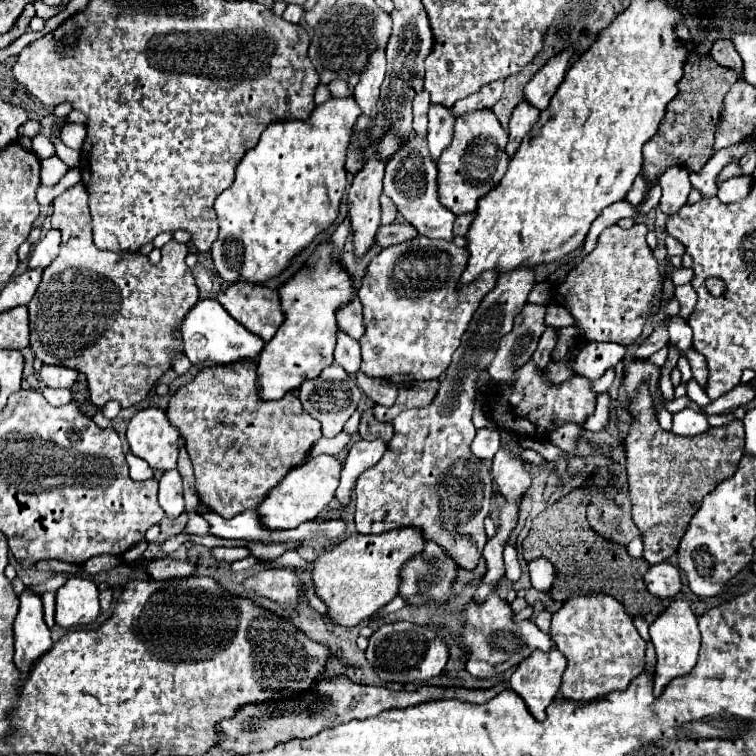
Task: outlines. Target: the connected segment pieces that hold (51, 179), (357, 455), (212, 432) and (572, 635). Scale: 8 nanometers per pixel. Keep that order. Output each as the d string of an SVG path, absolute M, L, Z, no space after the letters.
M58 156L42 160L40 166L40 180L44 186L54 186L68 172L68 166Z
M358 440L352 448L350 448L350 454L344 462L344 468L342 468L342 476L340 476L340 486L338 486L338 492L336 492L336 500L340 502L342 508L346 508L350 502L352 502L352 490L354 490L354 484L358 480L358 476L376 466L382 458L386 450L386 444L382 440L374 440L374 442L368 442L368 440Z
M234 362L228 366L204 368L190 384L182 386L170 398L166 410L168 420L180 430L190 454L200 502L224 518L234 518L236 514L254 510L262 502L264 494L272 488L272 484L280 482L288 470L300 466L308 458L312 446L322 436L320 424L304 412L300 400L292 392L282 400L266 402L258 398L254 374L254 362Z
M576 596L568 598L558 612L552 614L550 624L550 638L556 644L556 648L566 656L568 666L562 676L560 694L564 700L576 700L576 702L590 702L598 700L610 692L626 690L628 684L644 670L644 650L646 642L636 632L632 618L624 612L622 604L616 602L612 596Z

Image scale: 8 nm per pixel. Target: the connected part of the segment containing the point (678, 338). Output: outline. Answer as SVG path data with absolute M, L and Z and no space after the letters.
M678 316L670 318L670 322L668 322L668 332L670 332L670 342L672 342L680 352L692 348L692 330L690 330L690 326L686 324L686 320L682 320L682 318L678 318Z

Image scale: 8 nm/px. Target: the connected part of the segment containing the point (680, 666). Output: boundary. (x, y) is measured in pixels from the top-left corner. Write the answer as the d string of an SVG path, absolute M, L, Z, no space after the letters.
M672 600L672 606L656 618L654 624L650 624L650 638L656 648L656 676L654 676L654 696L660 696L660 692L670 684L670 680L688 674L698 660L700 650L700 630L698 620L694 612L690 610L688 602L684 600Z

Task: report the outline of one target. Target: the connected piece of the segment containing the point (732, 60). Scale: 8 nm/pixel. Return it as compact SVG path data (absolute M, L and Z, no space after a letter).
M718 40L712 48L712 58L718 66L730 68L738 74L738 78L742 78L744 68L742 68L742 58L738 56L738 52L734 50L734 44L730 40Z

